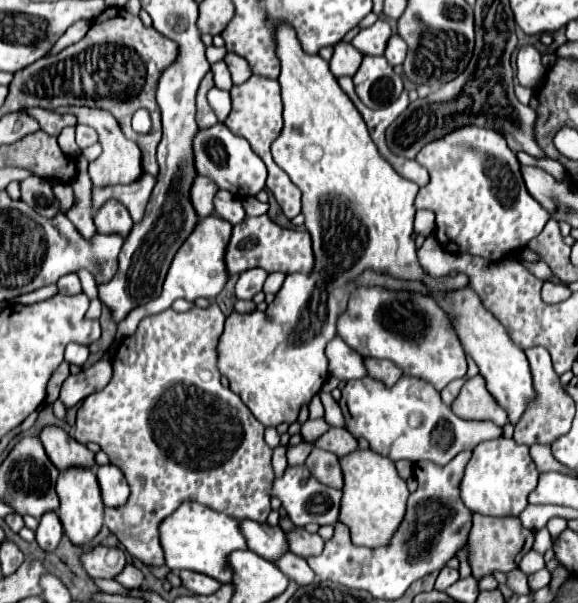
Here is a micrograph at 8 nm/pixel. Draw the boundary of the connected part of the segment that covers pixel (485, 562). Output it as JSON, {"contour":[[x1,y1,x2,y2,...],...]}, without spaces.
{"contour":[[475,513,473,527,469,533,469,549,473,549,473,577,481,581,487,575,495,575,495,571,511,573,519,569,519,563,525,553,531,551,533,531,525,529,519,517,485,517]]}

